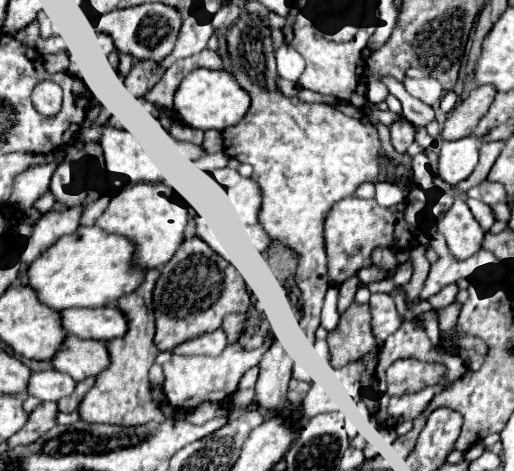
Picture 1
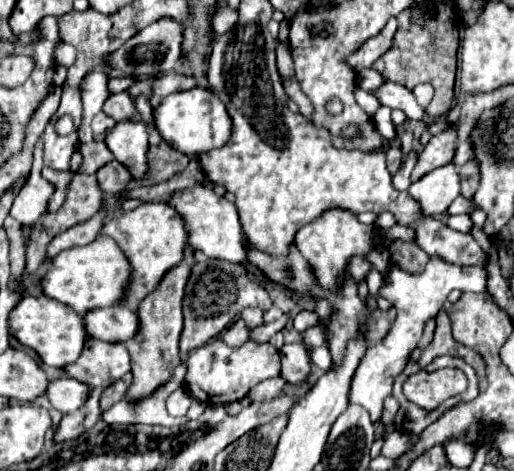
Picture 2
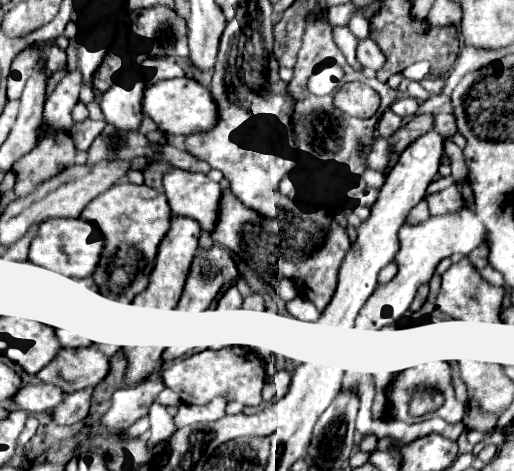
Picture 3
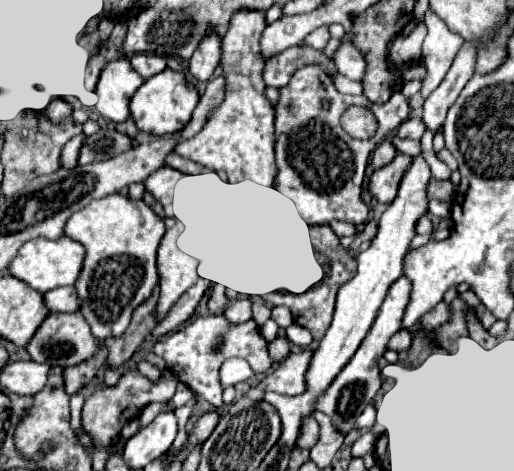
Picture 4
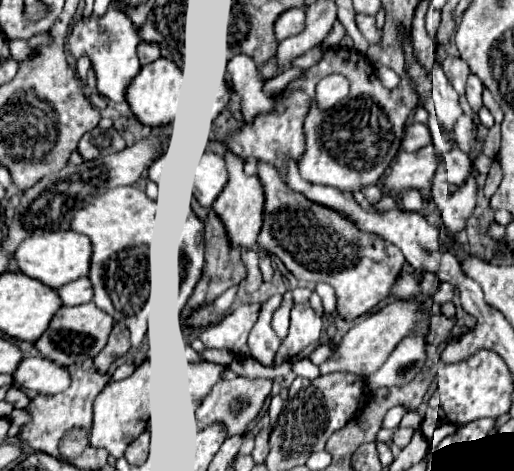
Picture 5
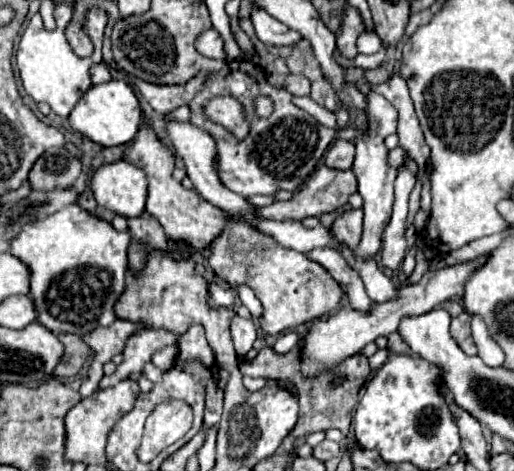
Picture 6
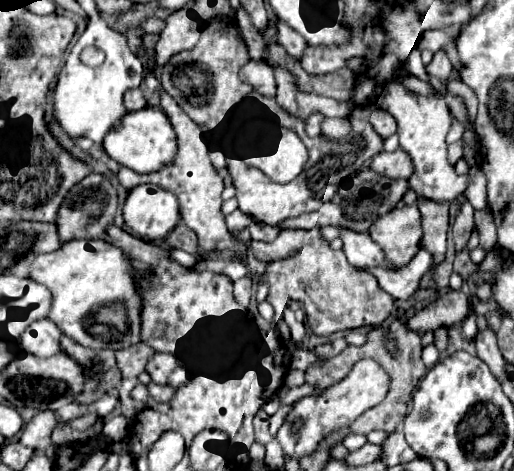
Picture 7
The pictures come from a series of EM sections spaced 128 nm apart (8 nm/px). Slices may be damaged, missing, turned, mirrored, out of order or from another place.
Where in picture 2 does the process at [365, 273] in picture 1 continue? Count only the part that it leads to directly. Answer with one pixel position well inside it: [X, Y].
[418, 299]

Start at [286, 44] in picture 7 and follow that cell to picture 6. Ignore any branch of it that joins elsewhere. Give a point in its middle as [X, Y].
[274, 33]

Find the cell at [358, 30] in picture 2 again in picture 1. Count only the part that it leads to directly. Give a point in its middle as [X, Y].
[334, 69]

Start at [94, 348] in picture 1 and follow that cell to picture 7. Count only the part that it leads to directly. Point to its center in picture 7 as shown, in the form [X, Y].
[31, 382]

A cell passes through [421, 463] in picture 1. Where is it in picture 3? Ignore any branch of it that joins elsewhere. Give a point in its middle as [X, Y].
[389, 462]

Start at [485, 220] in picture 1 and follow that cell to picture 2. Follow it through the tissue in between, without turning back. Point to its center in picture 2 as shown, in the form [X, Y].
[461, 223]

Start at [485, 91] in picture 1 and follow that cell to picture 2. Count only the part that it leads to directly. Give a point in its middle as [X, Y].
[441, 150]

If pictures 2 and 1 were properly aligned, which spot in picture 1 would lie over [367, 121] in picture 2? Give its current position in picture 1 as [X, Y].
[374, 106]

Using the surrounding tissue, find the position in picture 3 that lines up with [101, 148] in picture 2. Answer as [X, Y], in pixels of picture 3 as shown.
[101, 121]

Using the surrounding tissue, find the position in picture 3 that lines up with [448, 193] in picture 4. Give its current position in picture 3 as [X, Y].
[450, 158]

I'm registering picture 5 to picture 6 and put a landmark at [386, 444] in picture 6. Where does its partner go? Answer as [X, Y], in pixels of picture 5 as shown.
[451, 400]

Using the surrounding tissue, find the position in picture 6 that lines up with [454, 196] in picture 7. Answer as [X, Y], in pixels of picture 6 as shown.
[400, 192]

